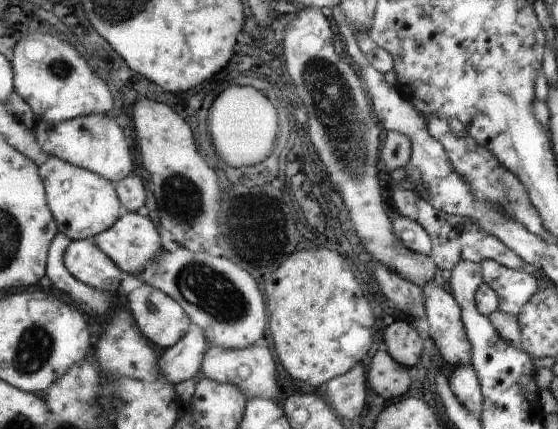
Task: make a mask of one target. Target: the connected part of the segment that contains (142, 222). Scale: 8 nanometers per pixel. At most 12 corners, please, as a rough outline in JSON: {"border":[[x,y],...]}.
{"border":[[138,212],[96,238],[132,276],[162,253],[163,229]]}

